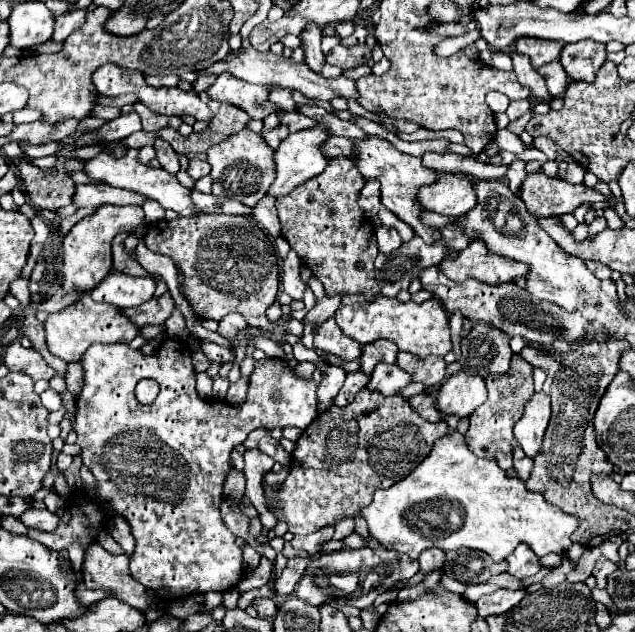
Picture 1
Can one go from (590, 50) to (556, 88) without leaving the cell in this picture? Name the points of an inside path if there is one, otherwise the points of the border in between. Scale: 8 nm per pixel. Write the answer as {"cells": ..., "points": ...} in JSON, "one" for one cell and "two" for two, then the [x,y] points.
{"cells":"two","points":[[559,59],[559,62],[562,64],[562,67],[564,68],[564,71],[566,71],[567,76],[569,78]]}

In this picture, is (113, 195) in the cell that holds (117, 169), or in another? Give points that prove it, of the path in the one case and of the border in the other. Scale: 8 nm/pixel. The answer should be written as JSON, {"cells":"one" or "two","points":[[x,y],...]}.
{"cells":"two","points":[[92,181],[107,183],[112,187],[119,187],[122,189],[137,191],[139,194],[145,195],[147,198]]}

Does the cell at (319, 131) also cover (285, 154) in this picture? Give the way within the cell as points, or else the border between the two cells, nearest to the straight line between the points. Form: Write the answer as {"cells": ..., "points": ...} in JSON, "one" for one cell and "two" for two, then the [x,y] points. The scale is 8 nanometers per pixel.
{"cells":"one","points":[[302,145]]}

